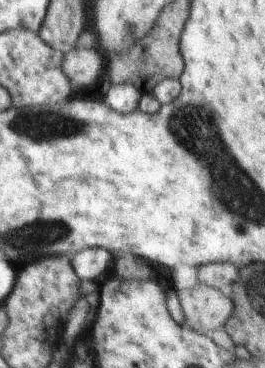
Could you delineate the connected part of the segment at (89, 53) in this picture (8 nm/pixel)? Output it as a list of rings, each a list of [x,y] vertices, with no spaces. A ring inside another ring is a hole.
[[[99,47],[75,48],[66,54],[66,62],[64,67],[75,85],[78,93],[83,89],[92,87],[94,83],[99,81],[101,70],[106,67],[107,61],[101,57]]]

